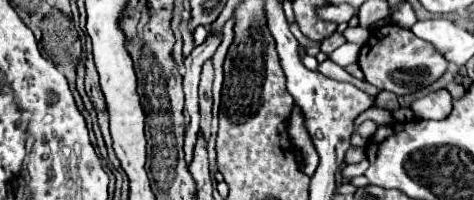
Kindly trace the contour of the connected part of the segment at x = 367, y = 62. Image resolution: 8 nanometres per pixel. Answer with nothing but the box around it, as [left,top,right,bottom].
[357,23,449,95]

